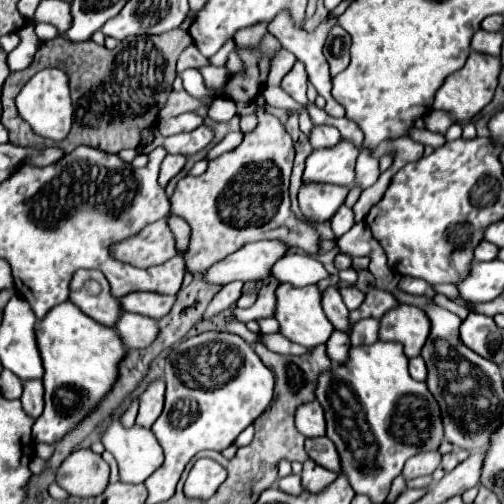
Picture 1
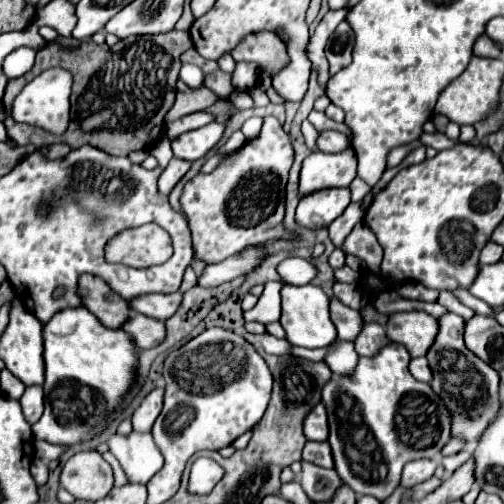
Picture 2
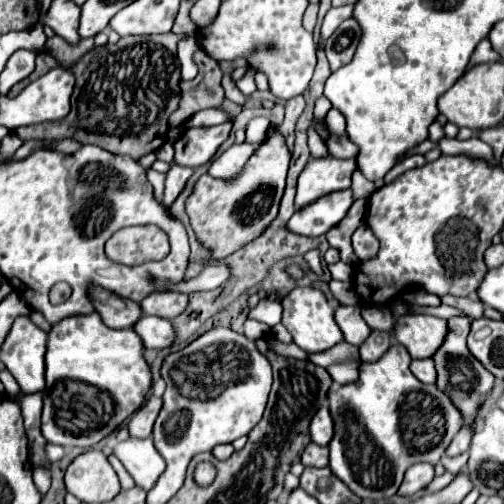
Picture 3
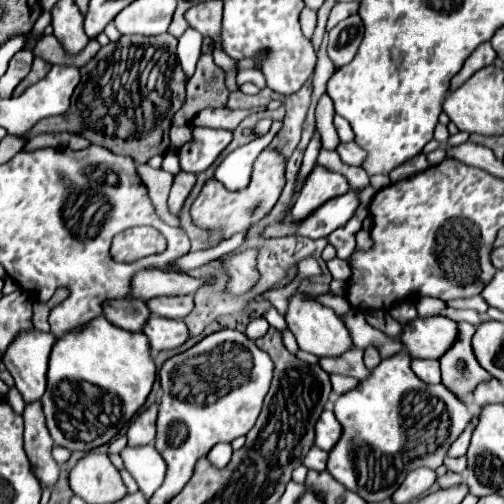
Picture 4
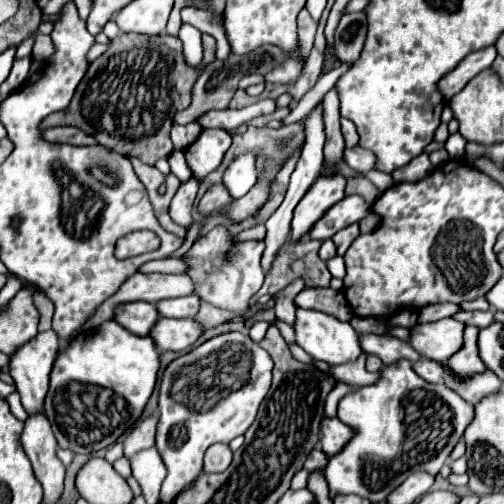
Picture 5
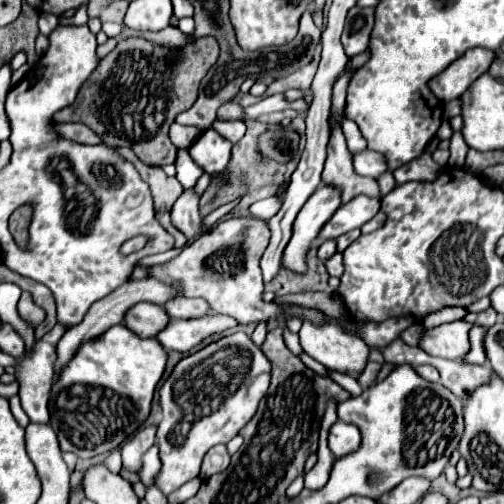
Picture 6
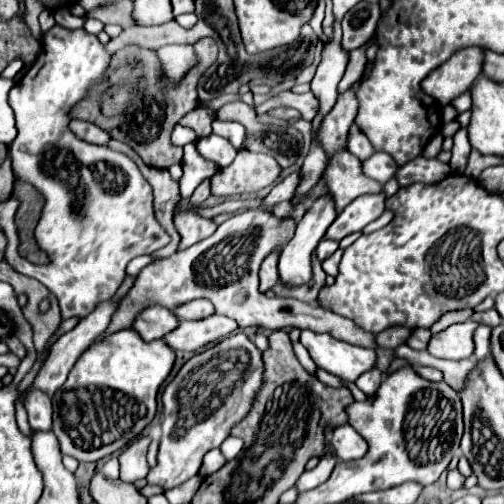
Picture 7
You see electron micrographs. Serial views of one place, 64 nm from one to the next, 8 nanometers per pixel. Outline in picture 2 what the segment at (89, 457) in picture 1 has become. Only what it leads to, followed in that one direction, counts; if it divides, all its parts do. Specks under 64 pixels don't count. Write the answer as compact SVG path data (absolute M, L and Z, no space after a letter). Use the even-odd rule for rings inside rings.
M78 452L62 468L60 484L76 500L98 502L114 488L114 474L100 452Z

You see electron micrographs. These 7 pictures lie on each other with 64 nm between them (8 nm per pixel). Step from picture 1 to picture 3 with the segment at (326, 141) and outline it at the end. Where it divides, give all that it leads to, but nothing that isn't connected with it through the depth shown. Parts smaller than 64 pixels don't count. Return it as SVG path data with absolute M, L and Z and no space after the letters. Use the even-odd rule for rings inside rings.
M332 134L332 140L328 140L328 150L332 156L340 158L340 160L356 160L358 158L358 146L352 144L346 136L334 136Z

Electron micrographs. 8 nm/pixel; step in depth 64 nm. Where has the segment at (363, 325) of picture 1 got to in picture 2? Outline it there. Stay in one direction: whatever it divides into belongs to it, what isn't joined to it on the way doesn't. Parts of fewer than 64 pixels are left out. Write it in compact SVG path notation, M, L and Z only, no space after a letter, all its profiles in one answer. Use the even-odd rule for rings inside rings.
M364 324L364 330L360 332L360 336L354 342L356 352L360 356L370 356L370 358L376 356L388 344L390 344L390 340L386 336L384 326L380 326L380 324Z

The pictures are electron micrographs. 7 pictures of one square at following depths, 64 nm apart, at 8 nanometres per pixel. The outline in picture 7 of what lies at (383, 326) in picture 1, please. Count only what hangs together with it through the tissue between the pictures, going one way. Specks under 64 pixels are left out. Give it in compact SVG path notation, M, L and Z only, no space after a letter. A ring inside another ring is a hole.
M466 320L462 324L452 324L450 328L432 336L432 340L428 344L428 352L436 358L446 358L446 360L472 358L472 354L474 354L472 334L476 328L478 328L478 322L474 322L474 320Z

